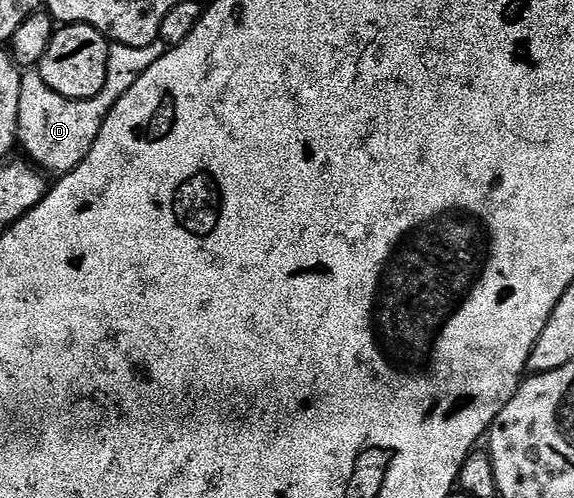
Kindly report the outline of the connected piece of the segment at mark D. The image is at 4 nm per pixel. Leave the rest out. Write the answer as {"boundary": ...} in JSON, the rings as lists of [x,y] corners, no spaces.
{"boundary":[[[163,41],[150,43],[150,47],[126,47],[125,45],[109,44],[108,70],[106,71],[106,83],[98,95],[94,95],[85,101],[75,101],[69,97],[58,95],[44,82],[38,71],[24,73],[22,79],[22,103],[18,103],[18,138],[19,148],[24,148],[23,156],[39,167],[45,174],[63,175],[69,173],[94,147],[94,139],[98,139],[98,131],[102,131],[102,123],[106,115],[138,83],[138,79],[166,51]]]}

